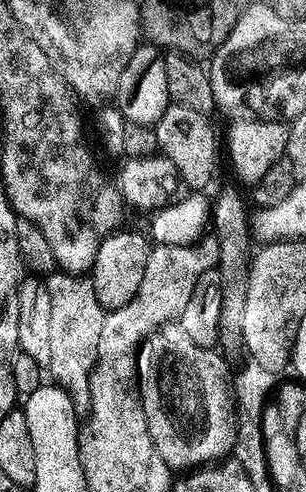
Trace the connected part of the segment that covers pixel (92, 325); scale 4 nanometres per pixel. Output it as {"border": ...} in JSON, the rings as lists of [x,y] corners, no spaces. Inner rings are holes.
{"border":[[[53,271],[46,276],[45,288],[51,296],[50,304],[50,360],[47,368],[50,378],[59,384],[72,399],[79,419],[92,414],[92,393],[90,379],[97,363],[100,330],[106,311],[95,297],[90,278],[71,275],[68,272]]]}

